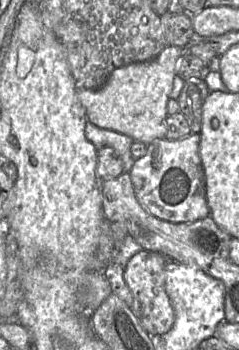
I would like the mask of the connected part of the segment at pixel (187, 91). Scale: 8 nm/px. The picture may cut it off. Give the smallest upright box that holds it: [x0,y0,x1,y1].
[177,78,210,133]

